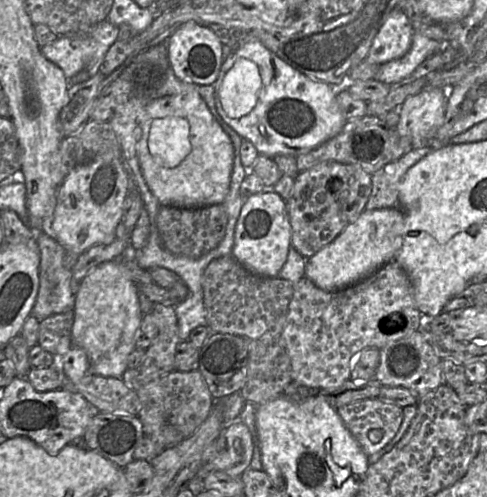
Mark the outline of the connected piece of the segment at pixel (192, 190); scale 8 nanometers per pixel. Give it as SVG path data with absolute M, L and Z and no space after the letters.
M197 92L148 99L139 115L140 135L136 154L144 180L160 205L195 209L222 204L229 192L234 149L229 136L217 123Z

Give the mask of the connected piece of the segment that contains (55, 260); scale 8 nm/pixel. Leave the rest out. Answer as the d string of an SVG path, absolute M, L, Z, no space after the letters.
M33 231L40 253L39 290L30 315L40 321L52 314L73 310L79 283L63 266L65 249L43 231Z

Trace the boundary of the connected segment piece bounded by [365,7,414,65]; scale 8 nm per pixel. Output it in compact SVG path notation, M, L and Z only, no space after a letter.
M397 7L380 27L365 61L381 65L403 57L411 47L413 34L410 19L401 8Z

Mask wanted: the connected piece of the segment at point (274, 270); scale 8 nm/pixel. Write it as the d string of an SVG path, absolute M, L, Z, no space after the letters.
M265 187L260 193L249 196L242 206L234 233L232 255L251 273L262 277L277 277L286 262L291 245L291 224L287 211L287 202L273 188Z

